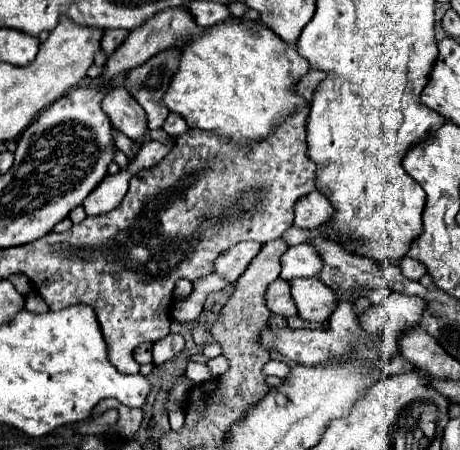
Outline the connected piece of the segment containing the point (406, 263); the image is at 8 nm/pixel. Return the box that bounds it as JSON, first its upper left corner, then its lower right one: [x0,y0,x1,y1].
[400,257,426,281]

